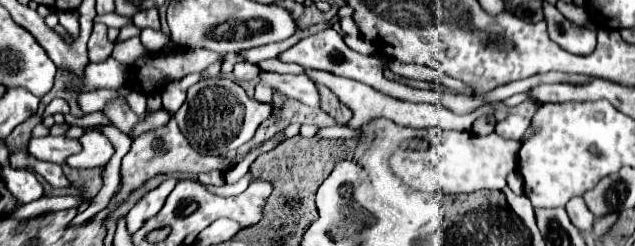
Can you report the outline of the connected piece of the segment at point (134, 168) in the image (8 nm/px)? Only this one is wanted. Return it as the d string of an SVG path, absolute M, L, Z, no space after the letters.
M169 112L169 122L161 128L153 128L149 132L143 132L141 136L137 136L133 140L133 146L129 152L137 152L139 156L125 156L123 158L123 168L125 168L125 180L123 182L139 182L139 188L155 178L157 174L175 174L175 172L189 172L189 174L201 174L201 172L211 172L211 170L219 170L219 172L225 172L233 166L237 166L243 158L243 156L235 156L231 160L223 160L223 158L217 158L217 156L201 156L197 154L187 138L181 134L179 126L177 126L177 120L175 120L175 114Z

